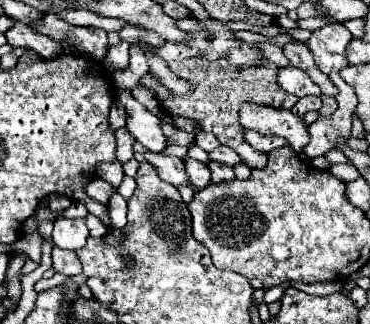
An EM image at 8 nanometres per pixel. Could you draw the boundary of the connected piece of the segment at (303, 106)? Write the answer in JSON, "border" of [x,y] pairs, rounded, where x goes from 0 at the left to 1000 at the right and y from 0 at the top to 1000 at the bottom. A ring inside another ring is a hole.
{"border":[[[822,296],[822,302],[811,302],[811,309],[800,315],[800,327],[789,333],[789,346],[795,346],[800,358],[822,358],[822,352],[838,346],[838,340],[865,340],[865,327],[870,327],[865,296]]]}

